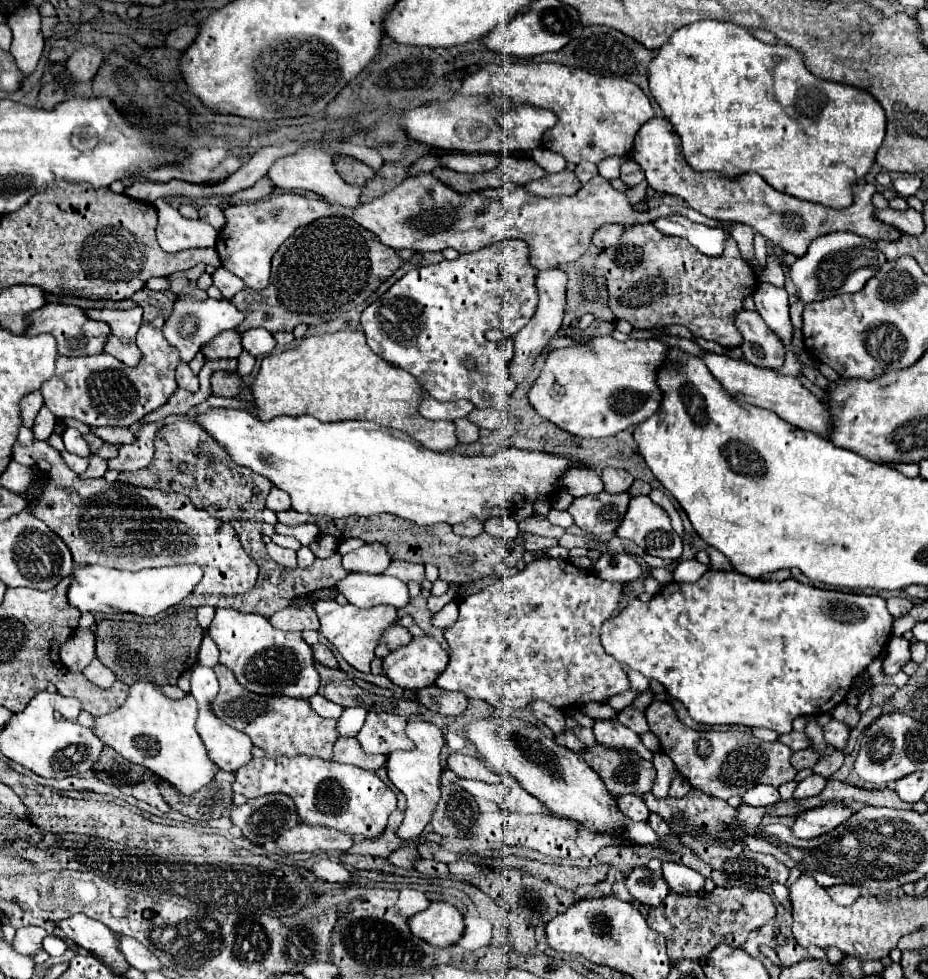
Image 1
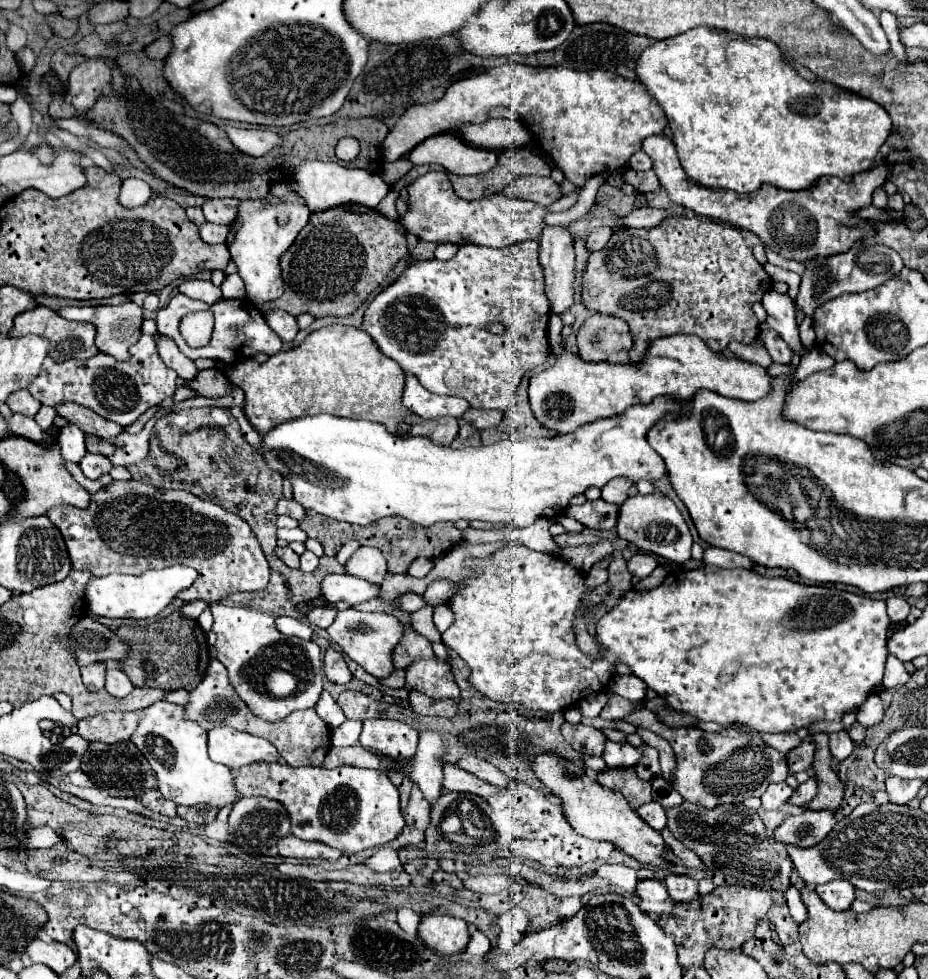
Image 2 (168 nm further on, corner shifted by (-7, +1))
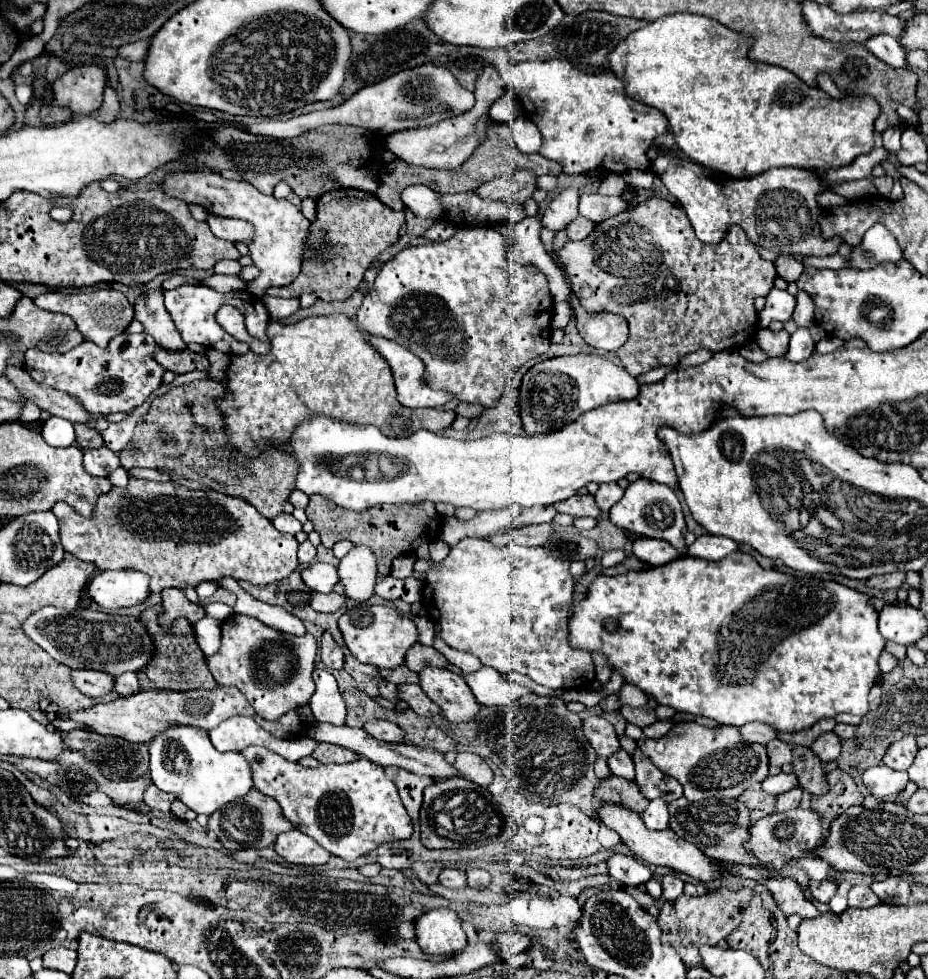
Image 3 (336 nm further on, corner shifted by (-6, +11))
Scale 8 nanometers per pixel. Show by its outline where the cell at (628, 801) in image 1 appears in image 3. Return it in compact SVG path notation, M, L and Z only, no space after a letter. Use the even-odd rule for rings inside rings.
M653 799L649 803L649 807L645 809L645 813L641 815L641 819L645 821L645 825L649 829L655 831L663 831L669 829L669 813L667 813L667 803L663 799Z

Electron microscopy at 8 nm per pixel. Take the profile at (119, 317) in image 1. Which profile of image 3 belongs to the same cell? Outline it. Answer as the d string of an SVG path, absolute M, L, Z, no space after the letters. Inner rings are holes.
M99 289L99 291L93 291L93 293L71 293L71 295L51 291L51 293L37 295L33 299L33 303L39 309L69 315L75 321L79 333L87 341L93 341L99 347L105 347L115 335L123 333L127 329L127 325L133 321L133 305L127 301L127 297L123 293L119 293L115 289Z

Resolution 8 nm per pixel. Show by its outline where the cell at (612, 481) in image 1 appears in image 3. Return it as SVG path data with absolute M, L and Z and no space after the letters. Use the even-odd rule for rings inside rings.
M603 483L603 485L599 487L599 491L595 493L595 501L597 501L601 513L607 515L609 509L623 497L623 493L625 493L625 491L623 491L617 483Z

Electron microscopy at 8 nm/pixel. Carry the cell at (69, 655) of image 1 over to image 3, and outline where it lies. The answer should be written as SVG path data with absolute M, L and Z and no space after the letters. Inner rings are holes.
M79 669L71 673L71 681L73 685L87 697L97 699L97 697L105 697L107 693L115 691L115 679L107 673L99 673L99 671L91 671L91 669Z

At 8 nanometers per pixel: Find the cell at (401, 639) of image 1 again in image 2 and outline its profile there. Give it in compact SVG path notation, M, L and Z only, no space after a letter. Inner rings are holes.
M404 625L404 635L392 653L394 667L404 669L414 659L418 659L418 657L428 659L432 655L434 655L434 651L432 651L430 641L424 635L420 635L412 625Z

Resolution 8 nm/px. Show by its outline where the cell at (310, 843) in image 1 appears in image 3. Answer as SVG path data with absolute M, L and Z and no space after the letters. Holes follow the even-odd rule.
M299 829L281 833L277 837L275 851L291 865L323 865L331 857L331 853L327 853L327 849L323 849L311 837L303 835Z

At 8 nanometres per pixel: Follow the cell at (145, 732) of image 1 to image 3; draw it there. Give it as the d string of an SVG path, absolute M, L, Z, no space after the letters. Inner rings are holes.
M173 725L159 733L155 741L149 743L151 753L151 779L153 783L165 791L173 793L179 801L183 801L191 811L211 815L219 807L243 797L249 789L253 789L251 767L241 753L225 755L219 753L211 741L207 731L195 727L179 727Z

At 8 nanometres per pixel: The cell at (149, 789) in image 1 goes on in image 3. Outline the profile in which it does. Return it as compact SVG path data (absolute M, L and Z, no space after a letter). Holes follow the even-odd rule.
M151 785L151 787L145 791L145 803L147 803L151 809L159 809L159 811L167 813L173 801L175 801L175 797L171 797L169 793L163 793L163 791L157 789L155 785Z

